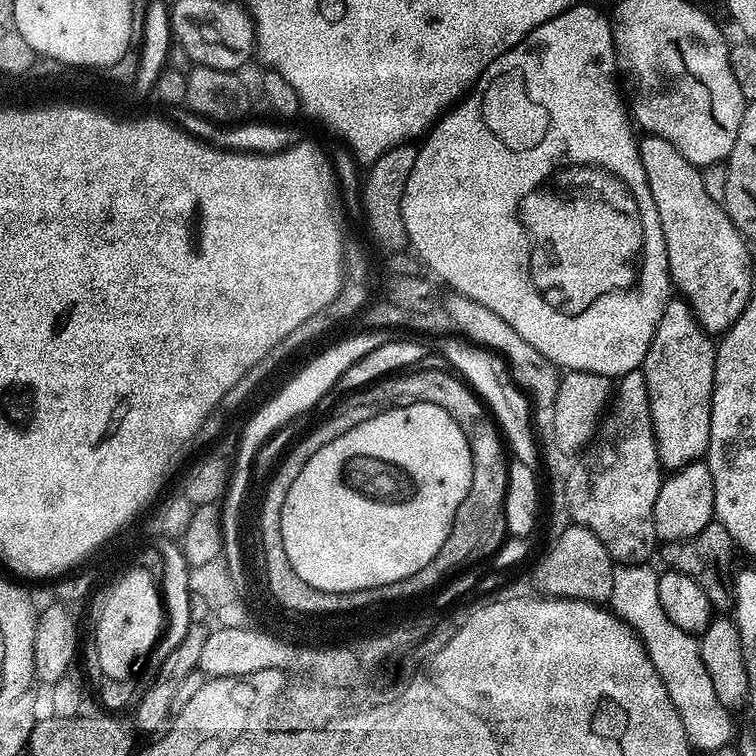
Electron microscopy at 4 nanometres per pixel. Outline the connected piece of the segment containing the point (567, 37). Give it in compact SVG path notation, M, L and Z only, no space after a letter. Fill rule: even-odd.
M573 3L571 8L567 8L562 14L542 22L526 39L518 46L508 49L490 66L476 81L474 87L453 107L445 111L443 115L428 128L426 135L418 147L418 158L414 158L414 166L410 170L410 178L406 178L406 190L402 194L402 222L406 222L406 234L408 235L408 244L413 248L446 283L452 287L453 293L461 296L469 296L474 302L482 302L486 310L494 310L498 318L503 318L514 330L518 330L521 338L526 338L538 354L542 354L555 364L557 369L574 371L588 371L594 374L619 378L625 376L628 372L637 371L643 365L646 358L646 350L650 350L650 342L654 338L654 330L662 318L662 310L668 305L670 299L670 277L668 275L668 255L666 254L666 242L662 234L662 222L658 222L658 210L654 206L654 198L650 194L650 186L646 182L646 170L642 170L642 158L640 157L640 145L638 143L637 133L632 133L634 129L633 121L630 119L629 109L626 107L625 97L618 87L618 69L616 66L616 51L614 50L614 38L612 37L612 22L607 15L604 16L592 4Z

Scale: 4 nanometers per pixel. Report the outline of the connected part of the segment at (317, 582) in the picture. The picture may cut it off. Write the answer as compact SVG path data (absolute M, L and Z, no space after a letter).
M430 402L400 404L395 407L385 407L374 418L354 426L354 430L346 430L342 438L334 438L334 442L322 446L322 450L318 450L318 454L314 454L314 458L310 458L310 462L302 466L302 474L294 478L294 486L290 486L290 494L284 496L279 512L282 546L286 546L286 558L294 574L298 574L302 582L310 582L310 586L318 590L338 592L382 587L417 573L422 566L426 566L438 554L438 550L446 541L447 534L450 533L455 512L471 488L470 446L467 445L462 430L458 428L458 423L454 422L450 414L442 410L441 406L431 405Z

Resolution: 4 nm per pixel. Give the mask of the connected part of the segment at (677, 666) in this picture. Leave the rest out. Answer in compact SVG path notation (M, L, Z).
M620 562L615 565L611 611L629 624L644 643L650 662L654 662L654 670L658 670L670 694L670 702L674 702L674 710L678 710L678 718L682 718L682 726L693 749L697 753L715 754L719 748L733 743L733 713L718 702L718 694L702 662L699 639L693 633L674 626L674 622L666 618L666 610L662 610L662 602L658 602L660 577L657 569L652 569L650 565L648 562Z

